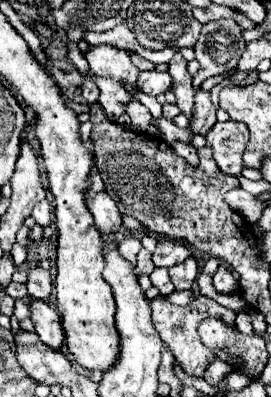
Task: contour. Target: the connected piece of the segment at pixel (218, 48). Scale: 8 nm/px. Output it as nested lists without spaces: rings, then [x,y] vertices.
[[[220,18],[202,26],[200,38],[194,46],[200,70],[194,74],[194,88],[216,74],[232,72],[246,48],[242,28],[232,18]]]

